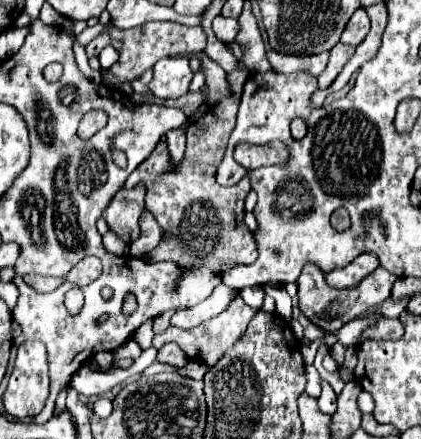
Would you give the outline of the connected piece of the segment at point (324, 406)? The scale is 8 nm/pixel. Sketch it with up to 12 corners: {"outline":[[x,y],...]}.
{"outline":[[322,380],[318,406],[324,414],[336,412],[336,392]]}

